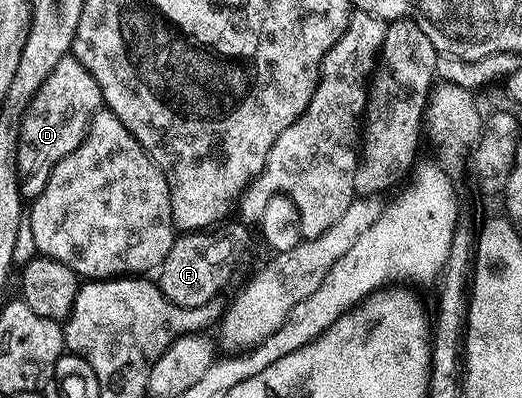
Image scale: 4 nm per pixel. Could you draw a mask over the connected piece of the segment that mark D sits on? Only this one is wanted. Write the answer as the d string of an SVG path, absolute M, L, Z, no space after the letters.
M72 55L60 59L36 91L20 127L18 177L23 198L39 197L46 189L56 163L76 151L78 144L86 137L91 119L103 105L102 92L90 72Z

